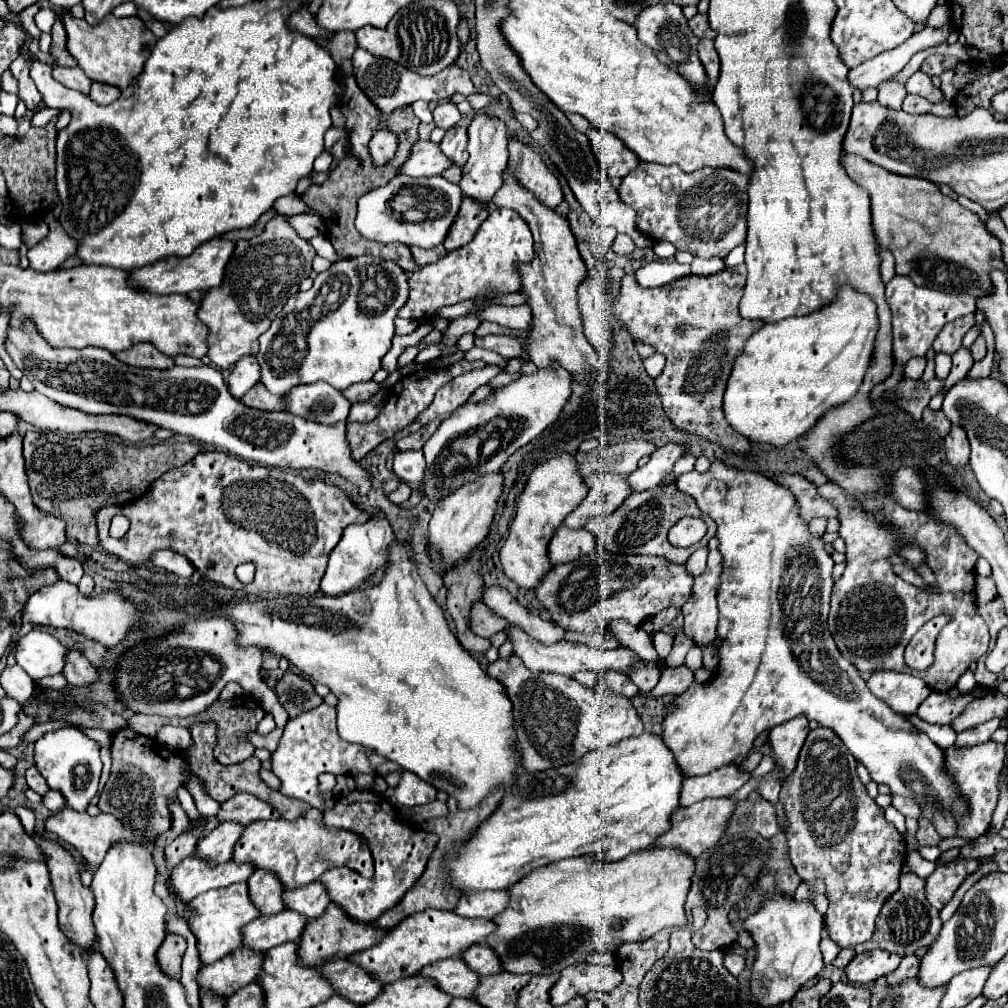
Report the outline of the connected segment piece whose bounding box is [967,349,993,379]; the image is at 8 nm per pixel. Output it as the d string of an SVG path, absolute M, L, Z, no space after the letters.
M989 349L987 351L987 357L983 359L983 361L979 361L979 363L975 363L973 367L971 367L971 371L967 373L967 377L973 377L973 379L977 379L977 377L989 377L991 375L991 369L993 367L993 349Z

